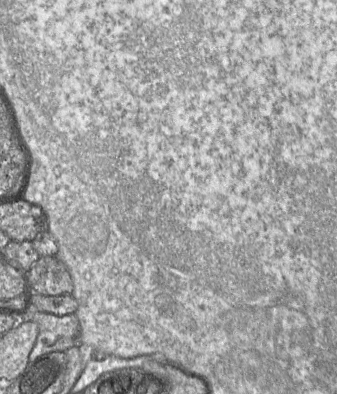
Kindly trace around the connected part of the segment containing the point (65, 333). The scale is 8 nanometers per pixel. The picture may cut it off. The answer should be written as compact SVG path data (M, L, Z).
M34 308L25 320L38 325L38 335L29 354L29 362L51 352L65 352L78 342L79 321L74 313L57 316Z

